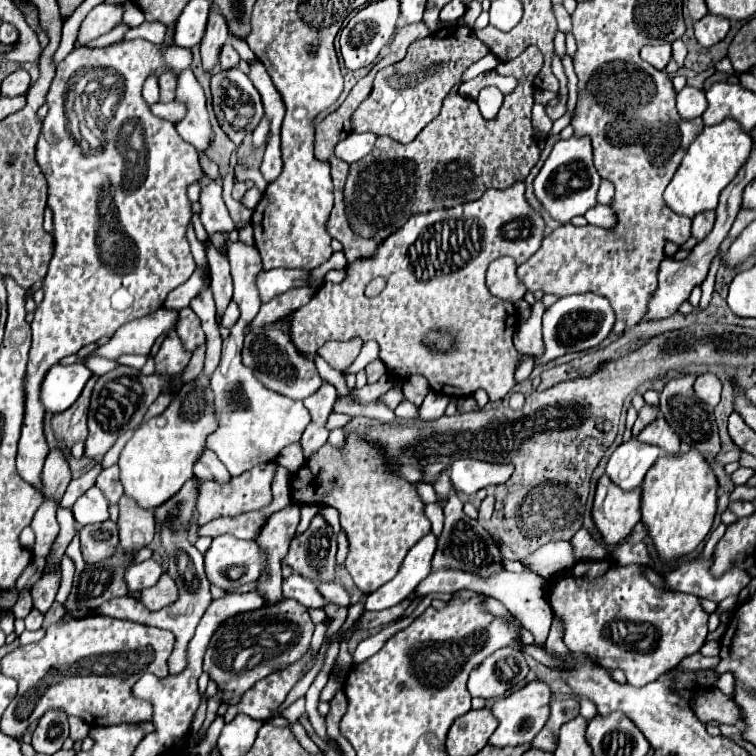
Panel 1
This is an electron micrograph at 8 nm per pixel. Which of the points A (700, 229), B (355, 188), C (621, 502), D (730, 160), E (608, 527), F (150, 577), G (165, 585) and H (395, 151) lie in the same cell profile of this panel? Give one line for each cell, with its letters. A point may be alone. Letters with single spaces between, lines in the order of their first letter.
A
B H
C E
D
F
G

